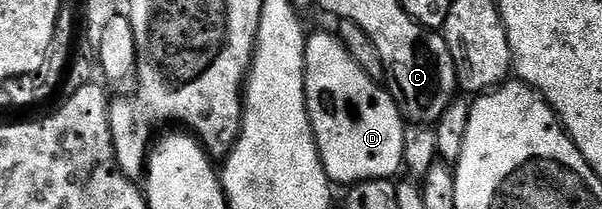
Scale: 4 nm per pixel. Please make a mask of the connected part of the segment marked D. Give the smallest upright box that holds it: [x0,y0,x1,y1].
[305,31,406,185]

